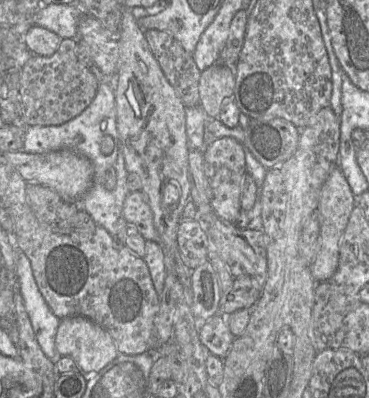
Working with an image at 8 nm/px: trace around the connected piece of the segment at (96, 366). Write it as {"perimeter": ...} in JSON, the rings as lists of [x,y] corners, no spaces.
{"perimeter":[[[81,315],[61,319],[55,346],[58,356],[70,356],[81,372],[98,372],[119,354],[110,334]]]}

